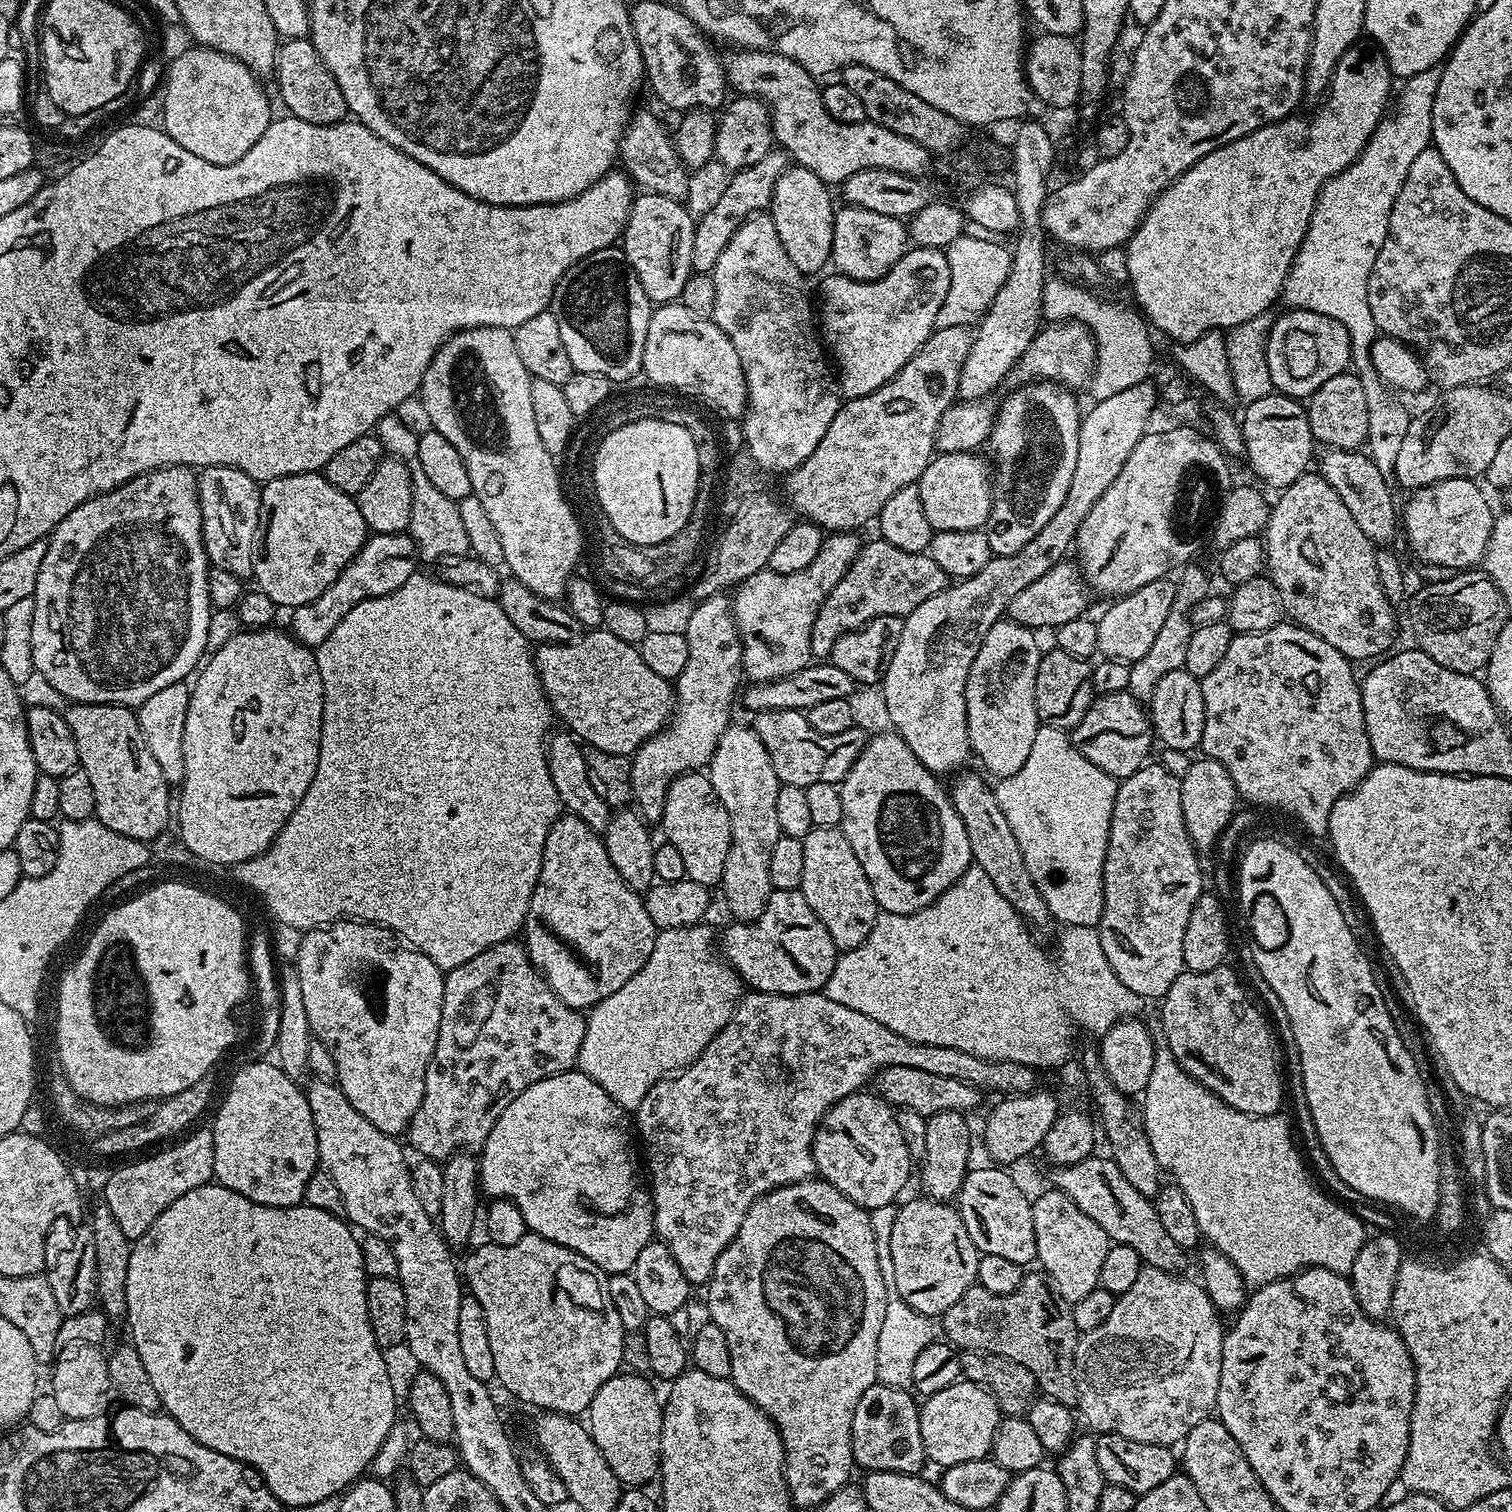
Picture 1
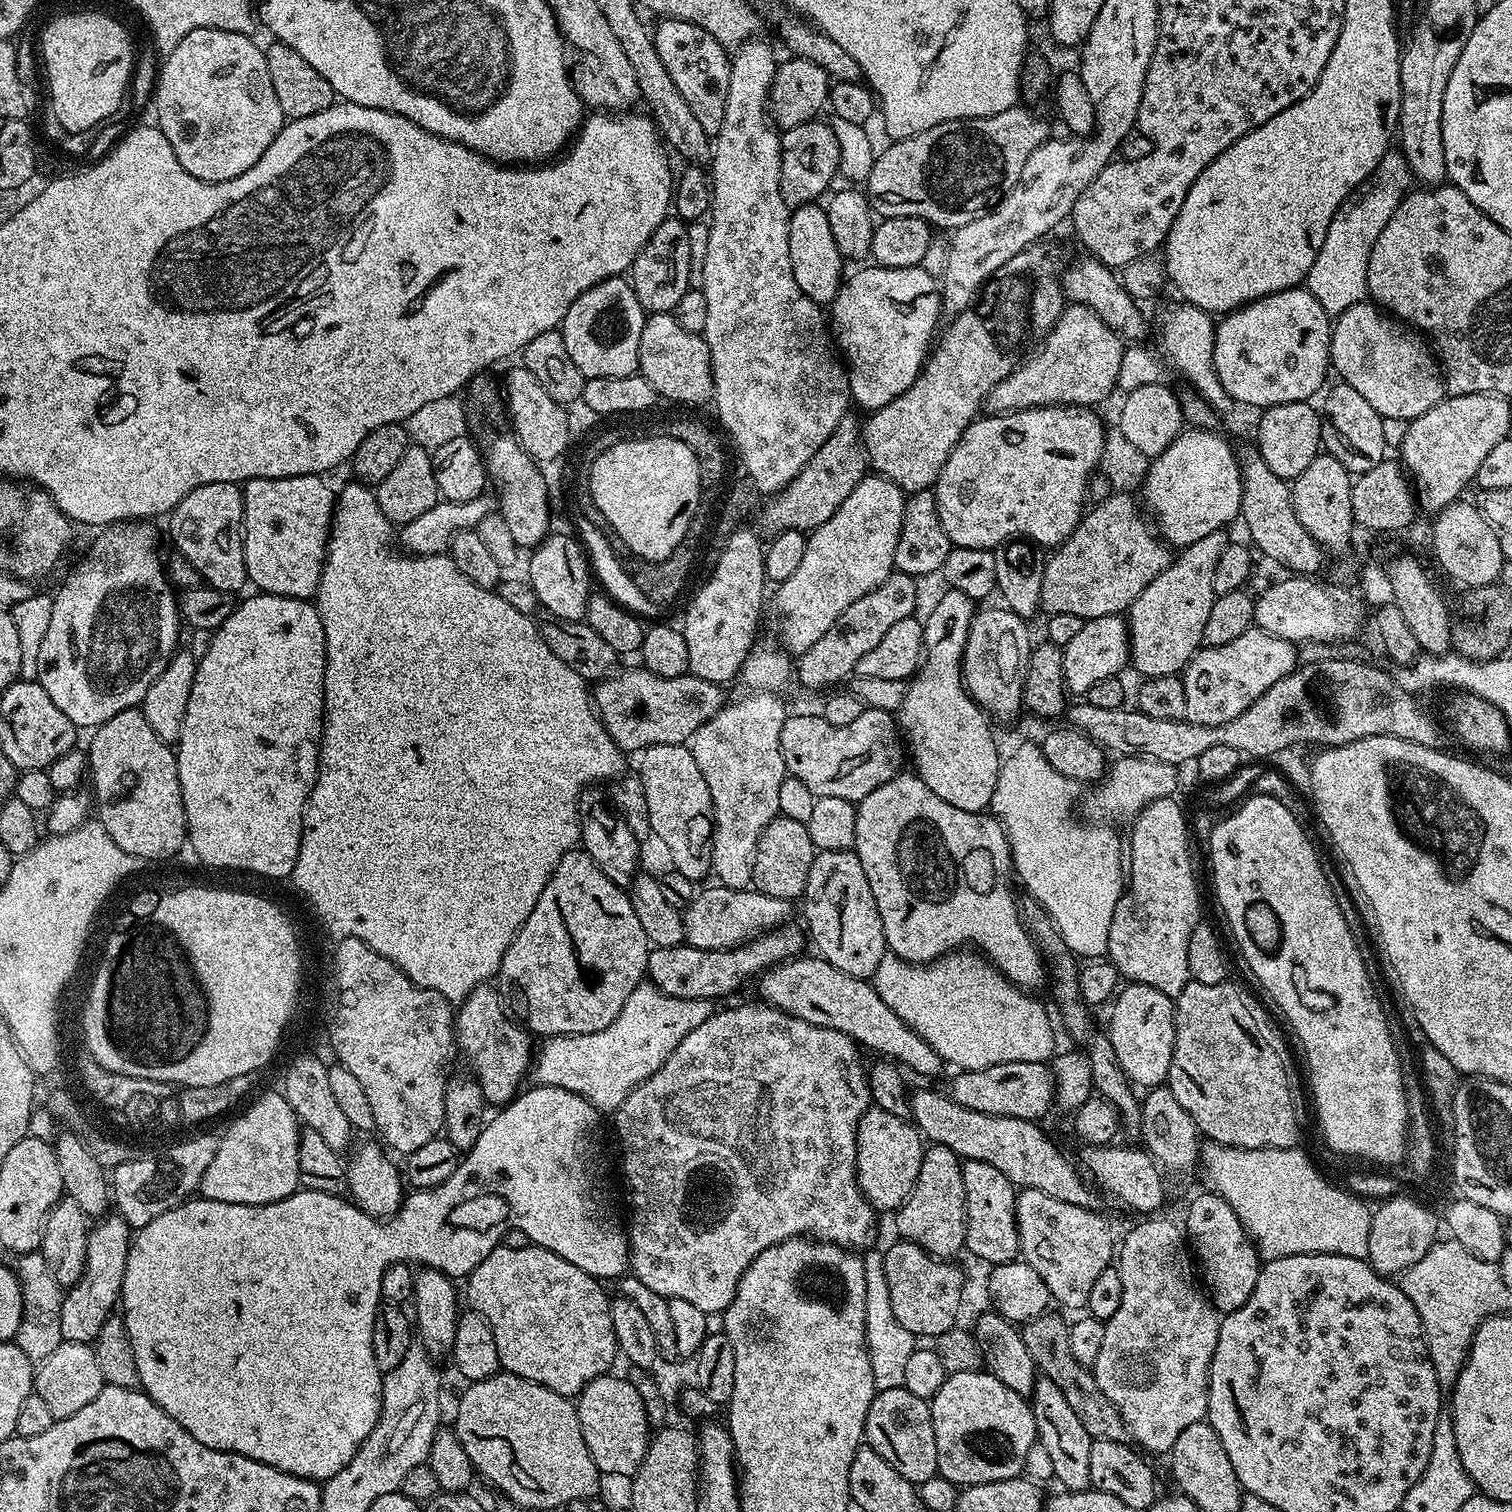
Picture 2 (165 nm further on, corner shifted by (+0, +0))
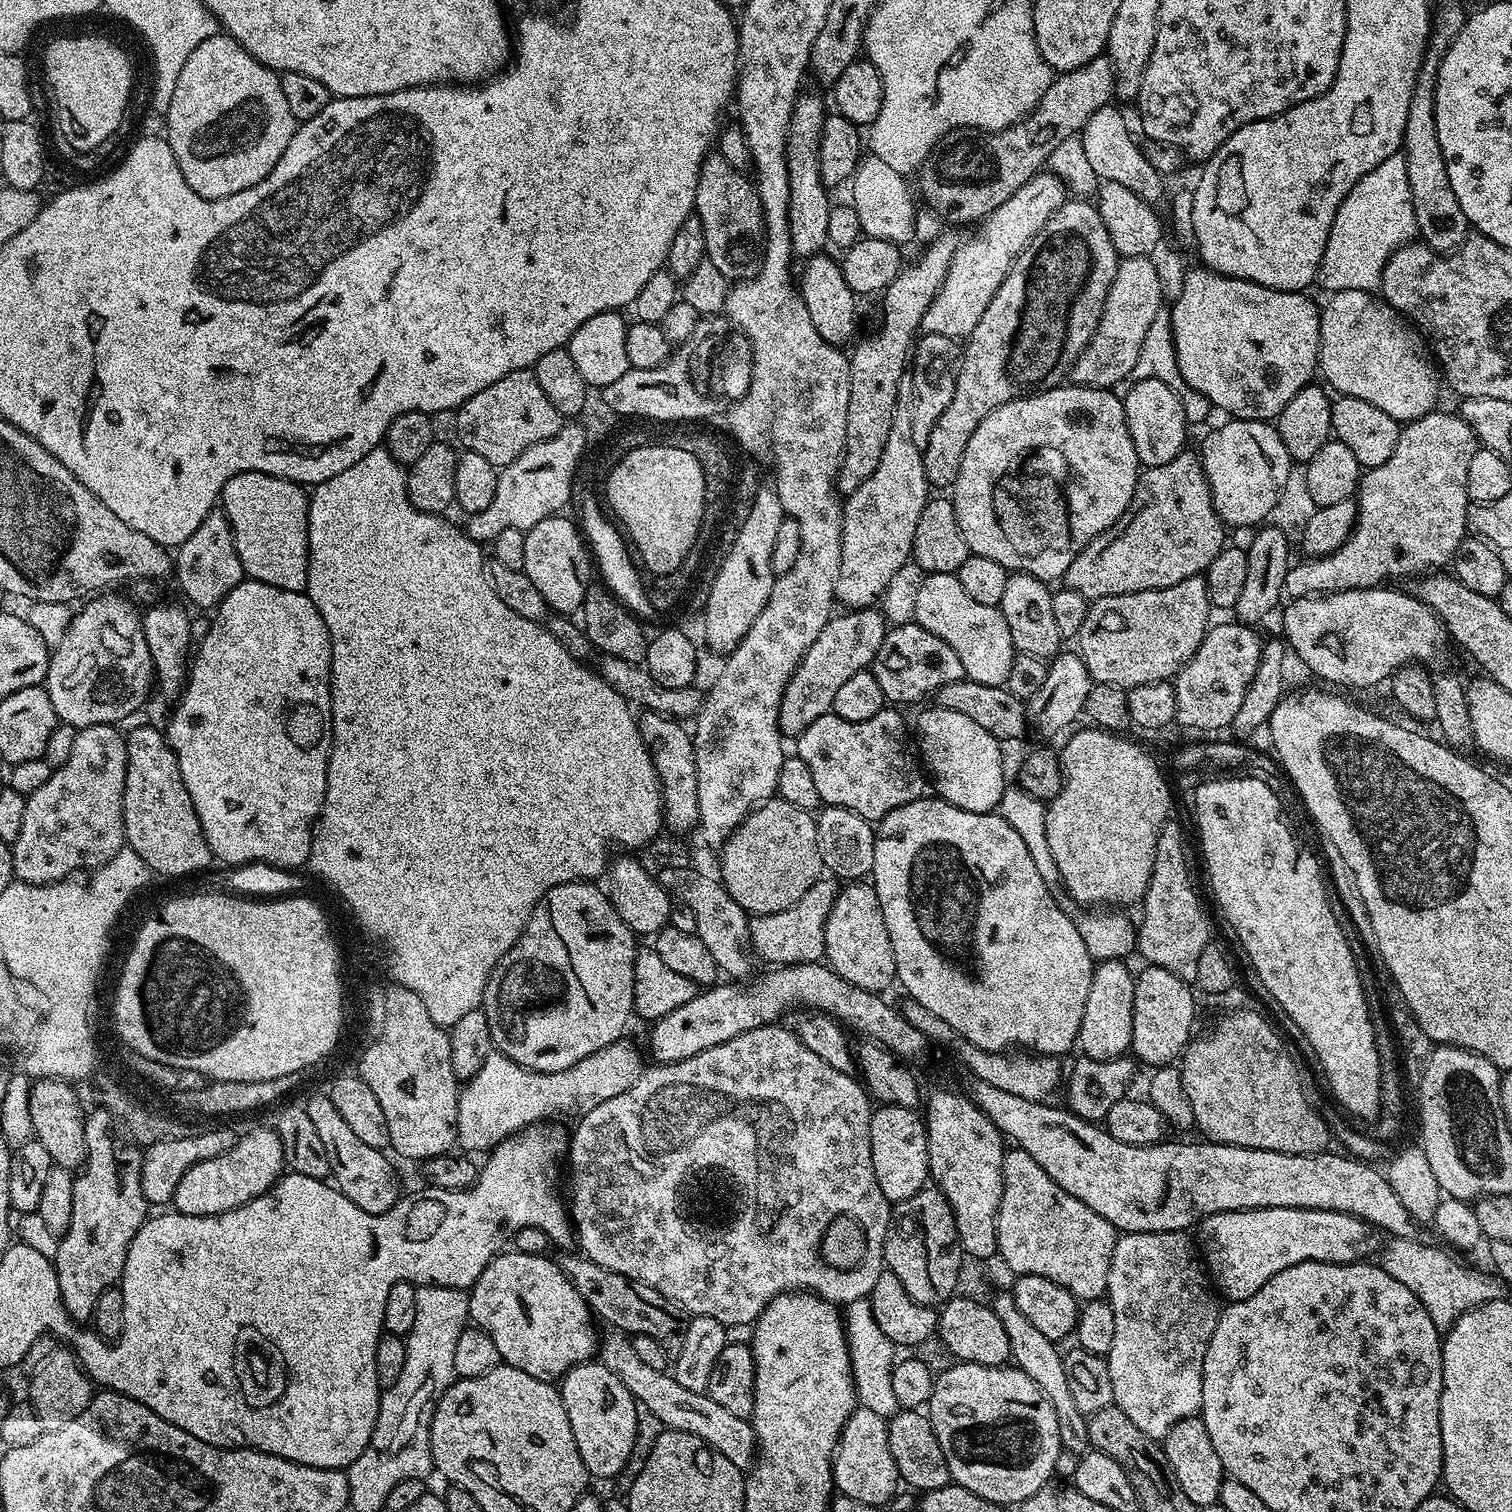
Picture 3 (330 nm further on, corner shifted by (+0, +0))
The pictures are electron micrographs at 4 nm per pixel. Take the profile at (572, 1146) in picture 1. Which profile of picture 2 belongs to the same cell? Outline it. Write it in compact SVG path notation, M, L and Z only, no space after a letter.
M539 1086L525 1087L515 1098L508 1101L499 1109L500 1112L496 1117L489 1119L484 1125L482 1134L478 1134L478 1138L474 1142L474 1146L467 1149L463 1153L462 1159L457 1163L454 1174L450 1174L450 1178L446 1178L446 1182L442 1182L433 1188L422 1188L412 1190L405 1195L404 1202L400 1209L393 1216L384 1219L366 1214L362 1209L357 1208L351 1199L345 1198L343 1195L332 1195L330 1193L309 1192L307 1190L297 1190L292 1195L282 1198L278 1202L270 1202L269 1204L239 1204L238 1202L214 1202L213 1200L205 1200L203 1198L189 1198L183 1204L174 1206L170 1210L166 1210L166 1214L158 1214L158 1218L154 1218L154 1222L150 1222L146 1227L139 1229L131 1237L128 1245L128 1257L126 1258L126 1274L119 1277L120 1284L120 1304L124 1307L124 1316L122 1315L122 1323L128 1337L130 1338L130 1346L134 1350L134 1363L138 1366L138 1378L140 1379L140 1388L146 1393L150 1399L158 1405L163 1412L170 1414L170 1418L174 1418L174 1422L178 1422L178 1426L182 1426L190 1434L194 1434L194 1438L198 1438L198 1442L202 1442L202 1446L210 1446L214 1450L222 1450L223 1452L233 1452L234 1454L242 1454L246 1458L254 1458L258 1462L262 1462L266 1466L274 1466L278 1470L282 1470L286 1474L294 1474L301 1476L307 1480L315 1480L323 1482L329 1480L334 1474L338 1474L338 1470L342 1470L350 1462L350 1458L354 1458L354 1454L358 1450L358 1446L362 1446L362 1442L370 1434L370 1430L374 1430L374 1426L380 1417L382 1410L382 1386L384 1378L378 1363L375 1362L374 1346L374 1326L376 1312L382 1305L382 1274L386 1274L386 1270L391 1264L411 1261L412 1252L424 1252L424 1264L427 1267L438 1270L442 1274L453 1278L467 1278L477 1266L484 1261L495 1248L501 1247L505 1234L512 1228L522 1230L522 1234L526 1234L526 1238L538 1248L545 1248L554 1254L558 1254L562 1258L566 1258L566 1262L574 1262L574 1266L578 1266L586 1274L596 1277L601 1282L615 1281L617 1278L625 1275L630 1268L630 1253L628 1250L628 1233L623 1223L616 1221L614 1213L608 1209L608 1204L604 1201L604 1192L600 1189L600 1184L596 1181L596 1131L600 1128L601 1113L596 1111L596 1107L586 1098L582 1098L578 1094L574 1094L570 1090L562 1090L558 1086Z

